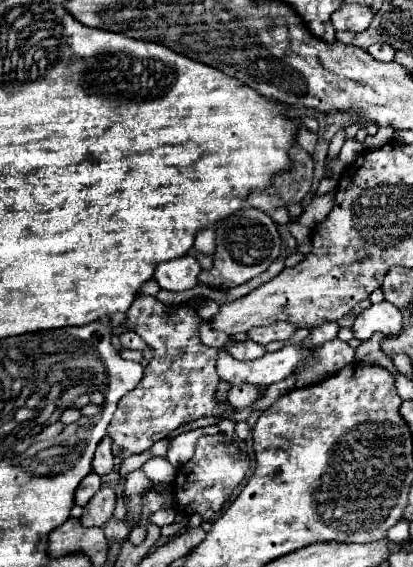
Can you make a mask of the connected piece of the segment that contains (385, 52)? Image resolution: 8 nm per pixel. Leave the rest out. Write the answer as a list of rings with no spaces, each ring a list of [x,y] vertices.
[[[372,44],[372,46],[368,48],[368,54],[370,54],[372,58],[378,58],[380,62],[390,62],[390,60],[394,60],[396,50],[394,50],[392,46],[388,46],[388,44]]]

